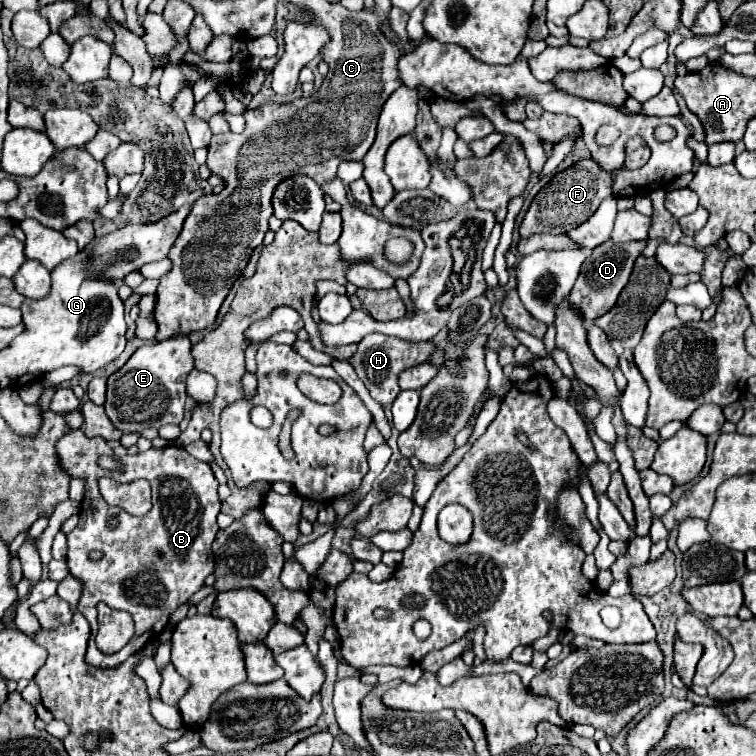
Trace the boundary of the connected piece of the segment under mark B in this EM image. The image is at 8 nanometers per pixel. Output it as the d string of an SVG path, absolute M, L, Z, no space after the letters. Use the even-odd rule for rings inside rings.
M72 430L66 432L66 436L62 436L56 444L56 452L58 452L58 462L62 466L62 470L70 476L70 478L82 478L86 482L86 496L82 500L82 512L80 512L80 522L78 526L68 534L68 568L70 574L76 576L82 582L82 596L78 600L78 612L84 614L92 626L92 636L88 642L88 650L86 650L86 662L98 668L110 668L110 666L118 666L120 662L124 662L128 656L136 654L138 650L142 650L148 642L152 642L168 624L170 614L184 604L196 590L200 590L204 586L204 578L208 574L214 572L214 556L212 556L212 542L216 538L218 532L218 524L216 524L216 516L220 512L220 498L218 498L218 480L214 478L214 472L210 468L208 462L198 462L194 460L194 456L190 456L184 448L180 446L166 446L162 450L146 450L146 452L138 452L136 456L124 456L122 462L126 466L124 474L118 472L108 472L102 470L98 466L98 456L106 454L116 458L114 450L110 448L110 444L106 440L102 440L100 436L96 438L86 438L82 430ZM108 476L112 480L130 484L134 480L148 480L152 486L152 510L144 516L132 516L128 512L124 512L118 506L108 506L100 492L98 492L98 478ZM116 518L118 524L114 528L108 526L108 520ZM92 550L100 550L104 556L100 560L90 560L90 552ZM98 602L106 602L110 608L116 610L126 610L132 614L134 624L136 624L136 632L132 636L132 640L116 654L106 656L96 648L96 604Z

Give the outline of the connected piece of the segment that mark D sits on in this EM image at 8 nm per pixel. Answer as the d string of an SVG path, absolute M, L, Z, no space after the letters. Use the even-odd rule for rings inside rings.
M612 240L600 244L598 248L592 250L592 254L584 260L582 264L582 272L568 296L568 300L574 304L574 308L578 308L582 312L582 318L586 322L594 322L598 316L604 316L606 310L614 308L622 288L626 286L634 260L638 258L638 254L644 250L646 242L628 242L628 244L616 244Z

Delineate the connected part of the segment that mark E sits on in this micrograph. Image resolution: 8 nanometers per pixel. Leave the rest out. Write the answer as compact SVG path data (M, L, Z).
M176 336L154 344L140 346L130 360L112 376L108 376L106 414L122 432L142 432L148 426L180 424L186 402L186 376L194 368L188 336Z

